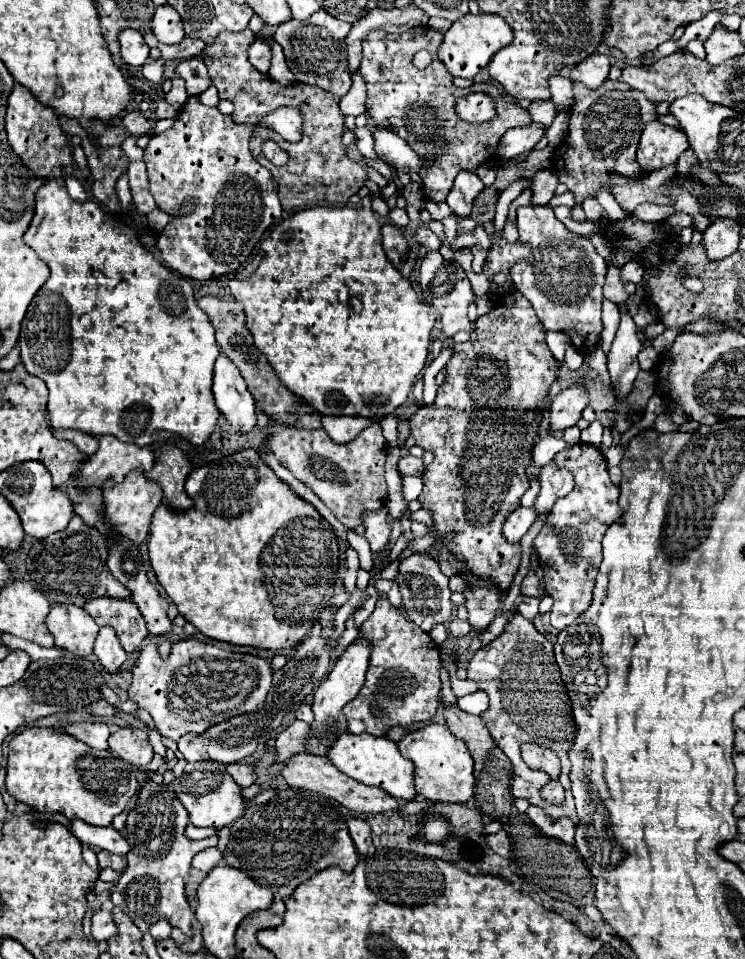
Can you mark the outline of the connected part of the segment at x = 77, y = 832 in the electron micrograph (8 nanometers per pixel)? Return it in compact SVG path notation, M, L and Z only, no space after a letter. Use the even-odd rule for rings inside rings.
M76 818L70 820L70 830L82 844L96 846L114 854L126 854L130 850L130 844L114 826L90 826Z

